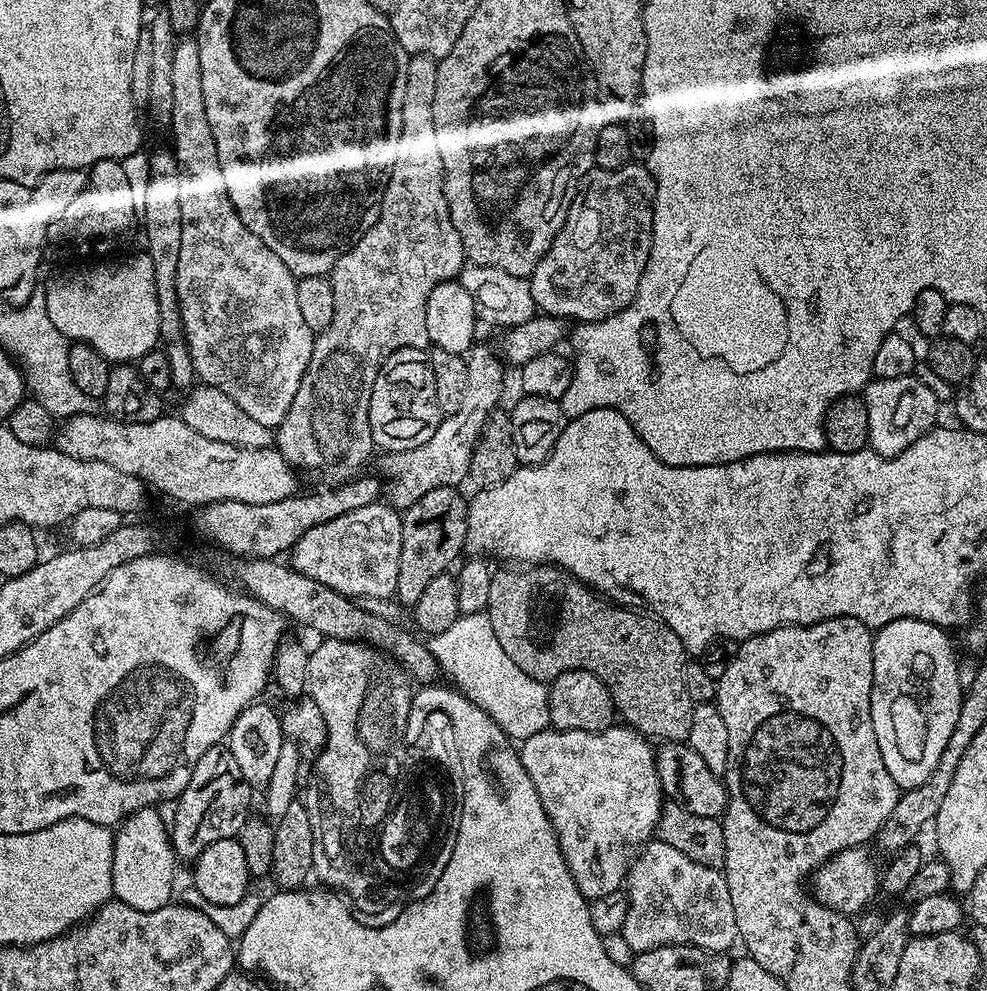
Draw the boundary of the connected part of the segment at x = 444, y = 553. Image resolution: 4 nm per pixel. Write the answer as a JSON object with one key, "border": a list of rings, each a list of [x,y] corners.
{"border":[[[438,487],[437,490],[430,490],[429,493],[424,494],[422,498],[418,500],[418,502],[414,502],[414,505],[410,508],[407,508],[403,511],[402,514],[402,551],[400,553],[400,570],[398,572],[398,582],[395,597],[397,600],[399,599],[406,608],[411,608],[416,605],[418,602],[419,595],[422,594],[423,590],[425,590],[427,583],[430,582],[431,578],[437,577],[438,574],[447,571],[451,566],[449,566],[458,556],[460,552],[463,553],[467,543],[468,537],[468,503],[465,496],[463,497],[460,493],[460,490],[455,487]]]}

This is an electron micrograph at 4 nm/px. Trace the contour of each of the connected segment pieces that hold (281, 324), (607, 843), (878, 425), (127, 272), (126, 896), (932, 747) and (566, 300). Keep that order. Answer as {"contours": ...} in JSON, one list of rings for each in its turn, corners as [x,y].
{"contours":[[[[195,38],[177,39],[174,50],[174,67],[171,73],[171,89],[173,90],[173,112],[170,123],[170,130],[172,130],[170,144],[176,153],[176,161],[180,167],[180,177],[182,178],[182,251],[178,257],[176,289],[178,290],[178,306],[182,310],[182,326],[190,350],[190,358],[194,358],[194,370],[205,385],[222,390],[223,394],[229,395],[255,421],[274,430],[286,418],[290,404],[294,402],[294,396],[298,394],[298,386],[306,374],[306,368],[310,366],[314,333],[306,322],[306,318],[302,318],[298,307],[297,277],[292,275],[286,262],[282,262],[282,258],[278,258],[278,254],[274,254],[274,250],[270,250],[266,246],[266,242],[262,242],[262,238],[258,238],[258,234],[254,234],[244,225],[242,218],[236,213],[236,207],[230,200],[226,178],[222,174],[222,166],[218,162],[214,134],[210,130],[210,122],[206,122],[206,102],[202,98],[202,61],[198,58],[198,42]]],[[[613,726],[605,732],[545,730],[519,745],[520,761],[526,774],[530,774],[530,782],[534,782],[538,798],[542,798],[542,806],[560,839],[566,866],[578,890],[589,902],[621,891],[634,853],[653,839],[656,824],[660,821],[660,810],[666,797],[660,789],[656,753],[653,745],[648,744],[651,743],[635,728]]],[[[915,375],[902,378],[871,379],[862,389],[862,399],[866,414],[870,414],[870,434],[868,442],[871,451],[879,456],[902,454],[918,438],[937,427],[936,415],[940,412],[940,400],[928,384],[916,380]]],[[[147,254],[64,272],[45,291],[50,319],[69,341],[89,344],[109,362],[139,362],[160,344],[154,266]]],[[[155,807],[139,808],[115,829],[112,842],[112,896],[134,906],[134,910],[158,910],[173,899],[178,857],[172,851],[172,841],[166,820]]],[[[902,618],[882,626],[872,637],[874,646],[874,678],[872,679],[872,721],[874,722],[874,734],[878,738],[878,750],[882,750],[882,762],[886,762],[886,770],[890,770],[890,778],[899,784],[901,789],[917,788],[919,784],[925,784],[932,776],[932,771],[938,766],[938,758],[942,758],[942,750],[946,750],[946,742],[950,742],[950,734],[954,734],[954,722],[958,722],[960,713],[960,701],[962,693],[958,686],[958,652],[952,649],[948,641],[949,633],[936,624],[914,618]]],[[[633,162],[618,170],[593,167],[580,179],[572,193],[572,203],[568,205],[568,216],[562,230],[538,266],[534,266],[528,280],[531,303],[535,307],[537,304],[543,315],[559,316],[568,322],[605,320],[630,306],[650,258],[655,205],[656,183],[643,163]]]]}

